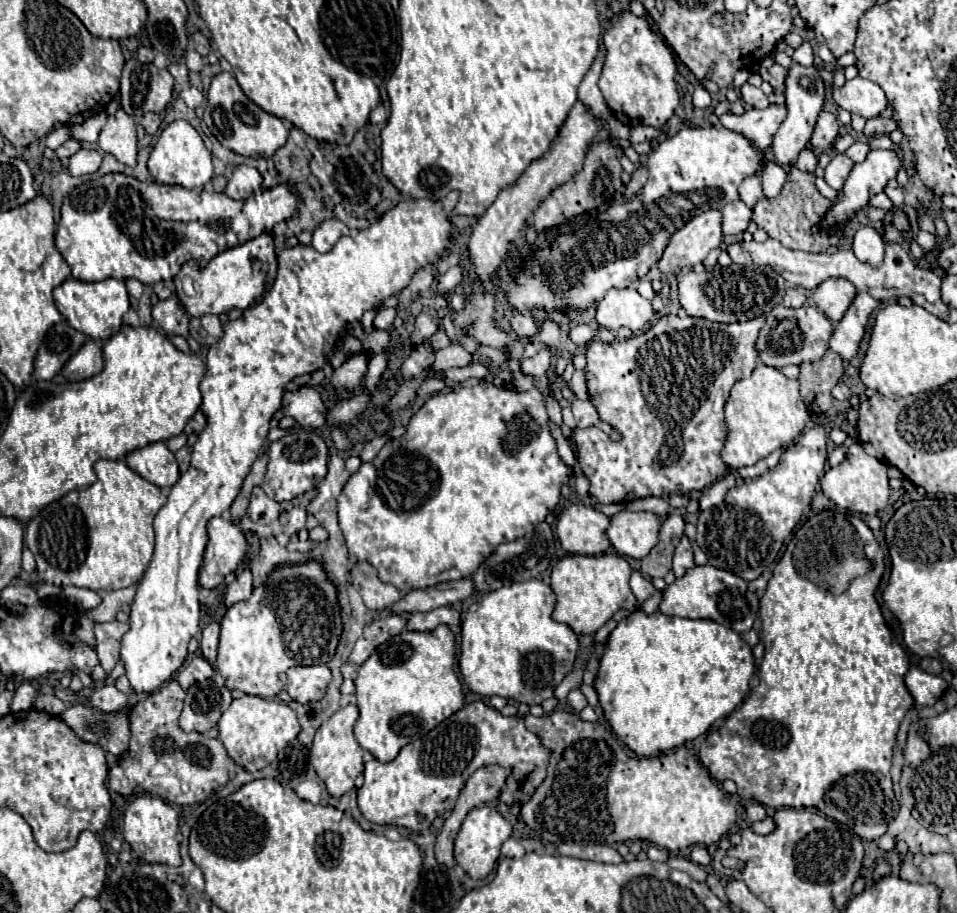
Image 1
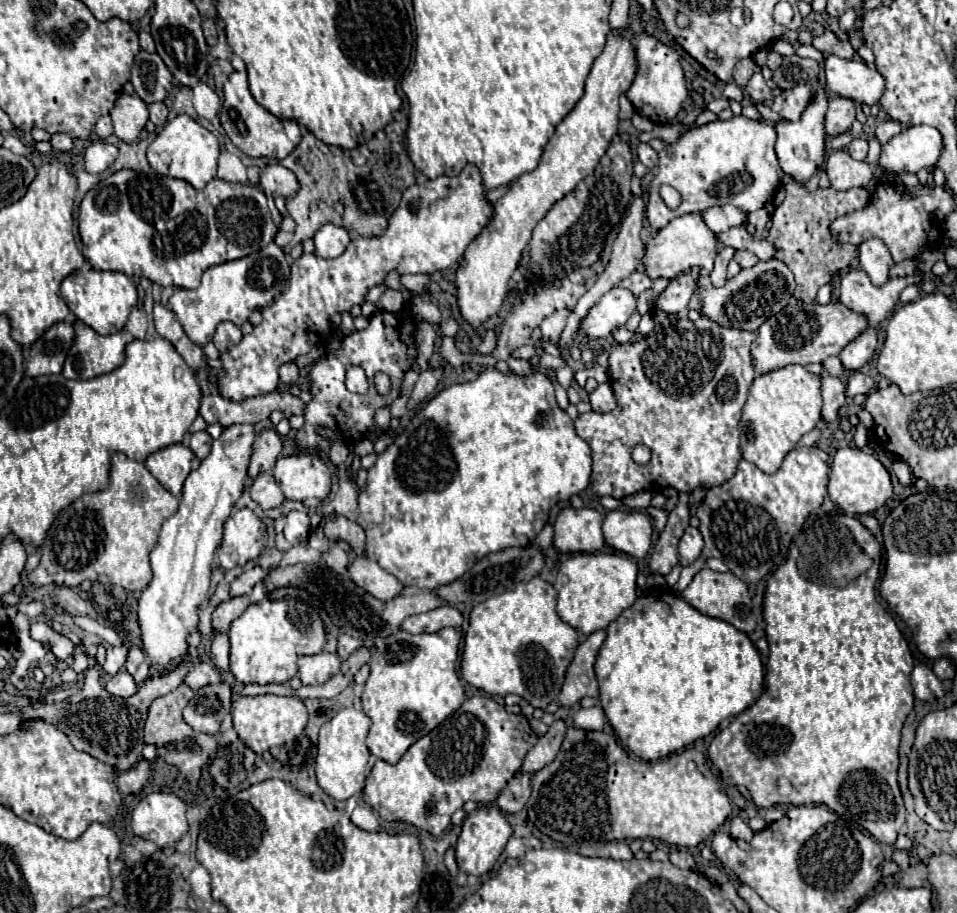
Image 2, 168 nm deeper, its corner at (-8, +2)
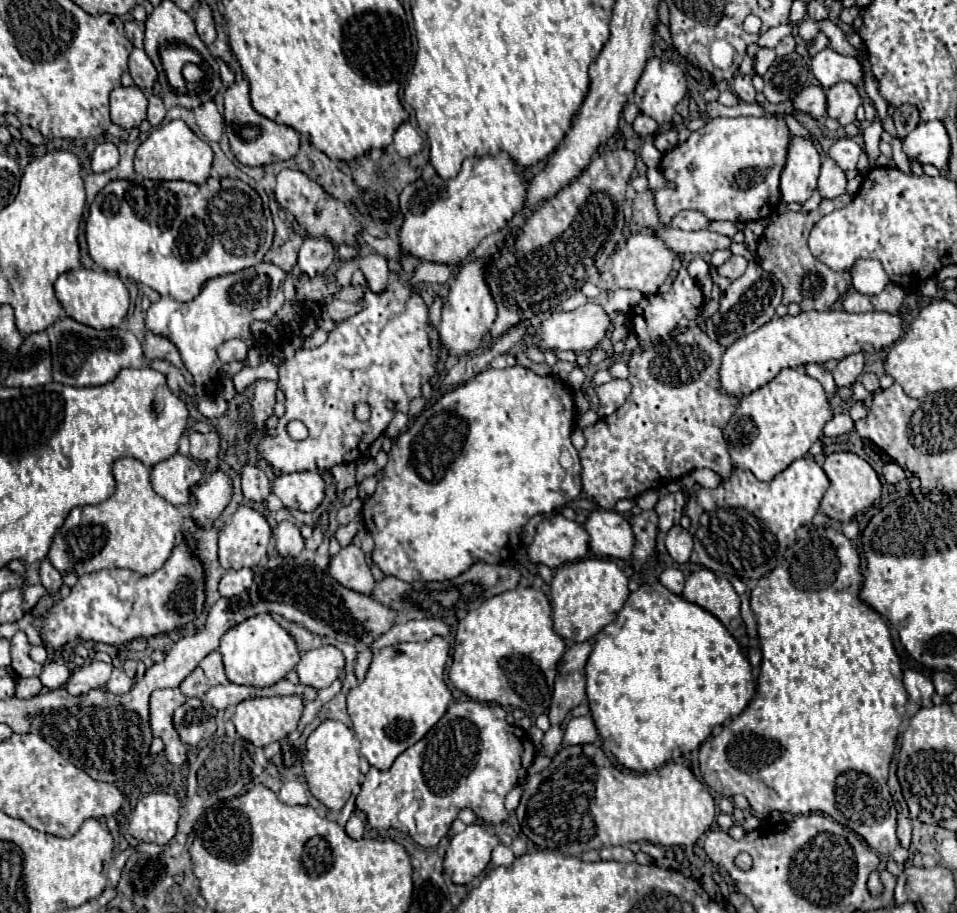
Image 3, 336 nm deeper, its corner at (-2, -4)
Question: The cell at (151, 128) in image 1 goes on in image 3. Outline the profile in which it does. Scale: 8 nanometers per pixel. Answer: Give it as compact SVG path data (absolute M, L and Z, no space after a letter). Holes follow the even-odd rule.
M150 96L148 98L148 122L152 126L158 126L164 120L164 116L166 116L166 108L164 108L160 96Z

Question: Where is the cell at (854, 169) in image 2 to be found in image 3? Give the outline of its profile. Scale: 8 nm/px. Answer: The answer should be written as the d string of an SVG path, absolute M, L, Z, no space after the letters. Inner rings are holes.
M826 158L822 162L822 172L818 178L818 190L822 194L822 198L836 198L842 196L846 192L846 174L844 170L832 160Z

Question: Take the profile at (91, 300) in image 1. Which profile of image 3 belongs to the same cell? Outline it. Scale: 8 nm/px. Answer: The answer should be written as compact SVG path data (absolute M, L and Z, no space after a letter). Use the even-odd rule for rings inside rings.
M88 268L70 270L54 282L54 292L56 292L56 298L62 304L66 316L74 318L80 324L92 326L96 330L118 328L130 306L126 286L122 284L122 280L118 276L114 276L110 272L96 272L96 270L88 270Z

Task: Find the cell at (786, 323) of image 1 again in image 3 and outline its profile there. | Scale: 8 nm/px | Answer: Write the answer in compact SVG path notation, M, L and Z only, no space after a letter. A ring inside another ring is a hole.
M844 310L826 312L800 312L798 316L774 316L758 330L738 338L722 358L720 382L724 392L744 396L766 382L770 382L782 368L798 368L810 362L824 364L828 360L842 360L854 352L878 352L892 346L902 332L902 320L898 314L866 312L850 314Z

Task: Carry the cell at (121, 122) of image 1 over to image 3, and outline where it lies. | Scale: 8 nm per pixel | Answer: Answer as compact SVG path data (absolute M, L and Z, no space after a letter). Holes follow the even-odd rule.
M138 86L114 88L110 94L110 118L122 130L132 130L146 118L146 96Z

